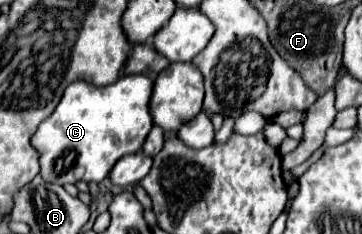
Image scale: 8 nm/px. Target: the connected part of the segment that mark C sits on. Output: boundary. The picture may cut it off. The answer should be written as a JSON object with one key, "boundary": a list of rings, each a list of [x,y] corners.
{"boundary":[[[122,76],[118,82],[102,88],[84,80],[72,82],[54,114],[32,136],[32,144],[40,150],[42,178],[60,186],[66,182],[76,184],[78,180],[102,182],[122,156],[142,148],[154,126],[148,112],[150,96],[152,80],[148,76]]]}

